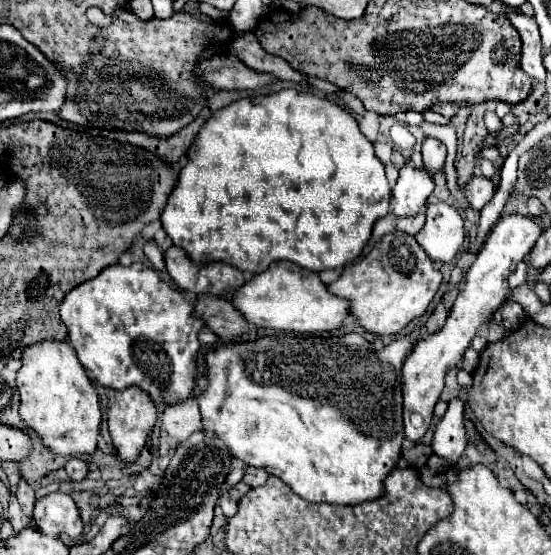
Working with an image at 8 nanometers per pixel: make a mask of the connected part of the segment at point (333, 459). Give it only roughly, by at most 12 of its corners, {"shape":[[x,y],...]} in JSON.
{"shape":[[358,335],[204,355],[204,431],[310,503],[384,493],[402,361]]}

